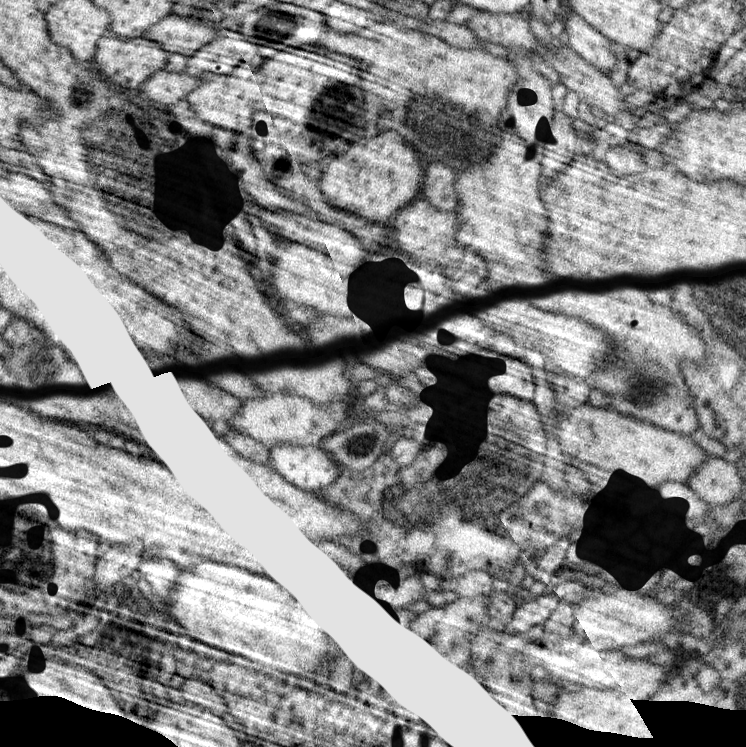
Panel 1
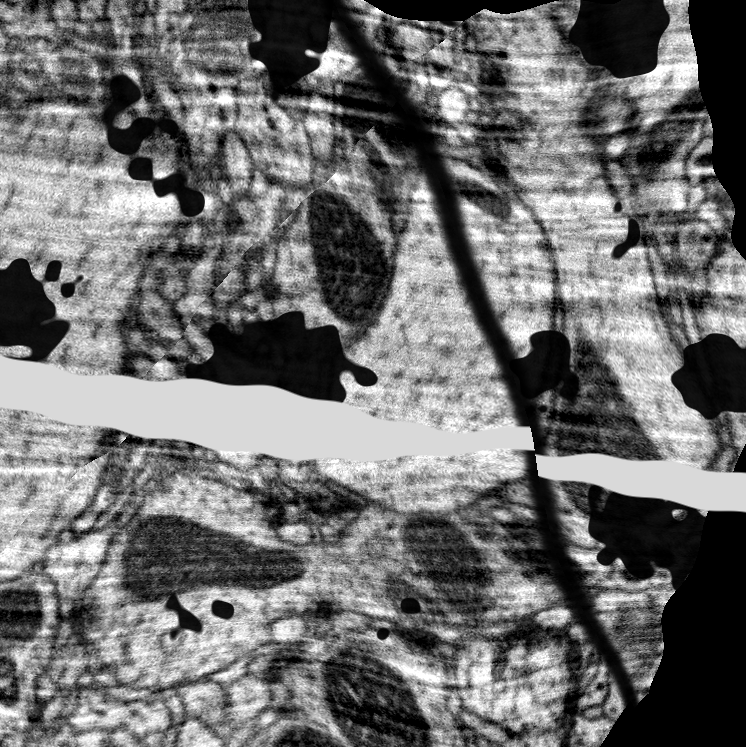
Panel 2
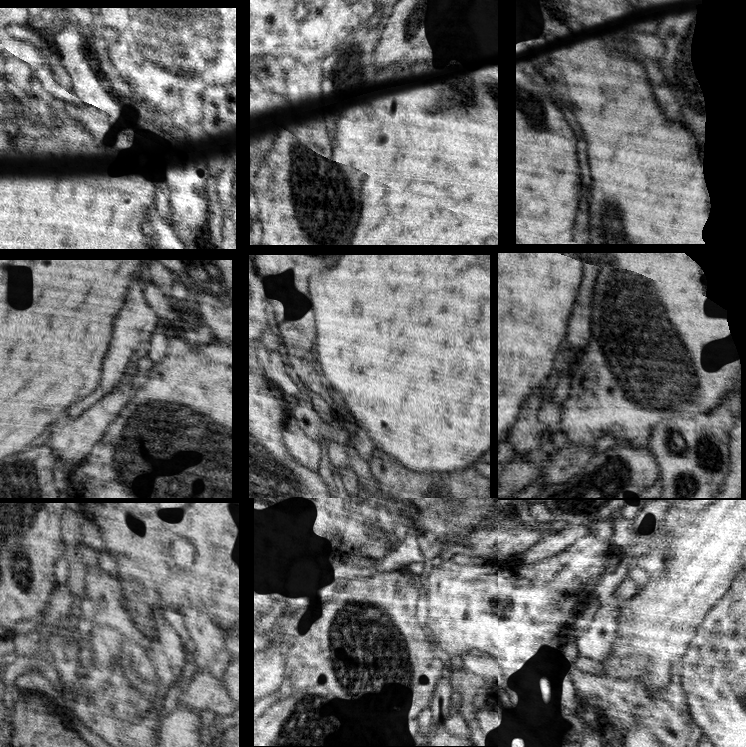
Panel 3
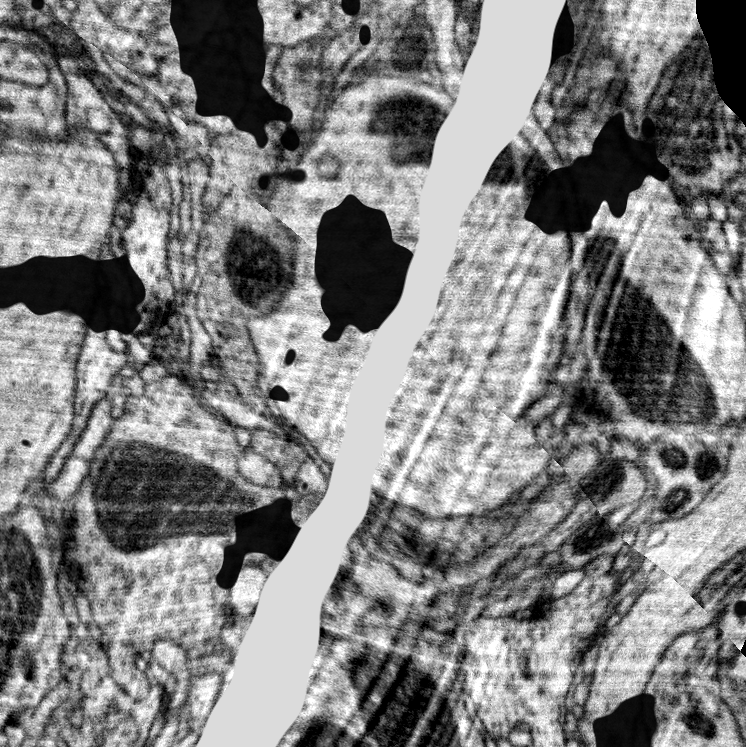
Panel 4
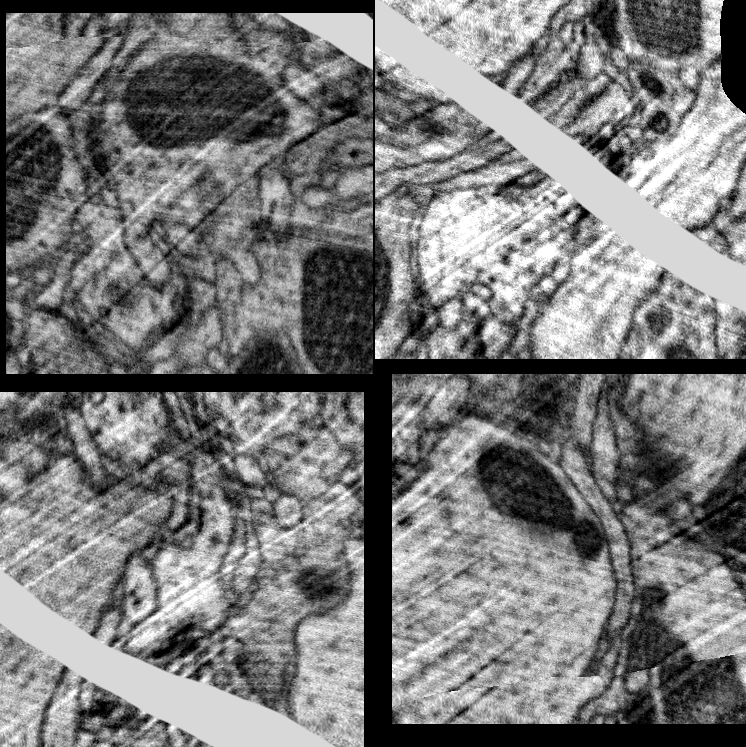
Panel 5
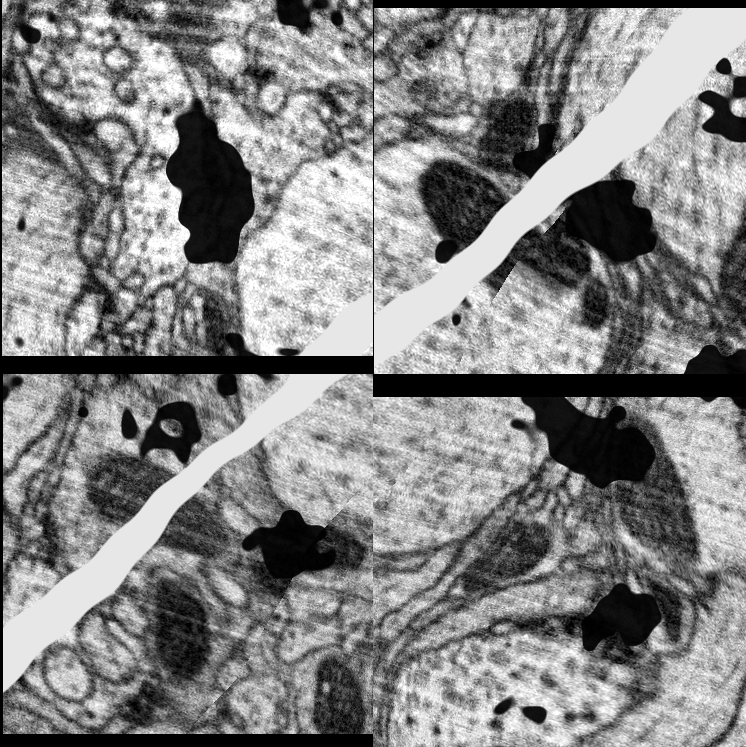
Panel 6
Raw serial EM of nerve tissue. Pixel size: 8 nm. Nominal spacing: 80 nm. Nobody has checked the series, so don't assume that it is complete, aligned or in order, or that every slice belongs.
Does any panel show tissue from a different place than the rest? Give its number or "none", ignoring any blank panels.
1

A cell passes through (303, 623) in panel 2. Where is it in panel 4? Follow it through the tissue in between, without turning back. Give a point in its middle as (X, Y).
(248, 588)

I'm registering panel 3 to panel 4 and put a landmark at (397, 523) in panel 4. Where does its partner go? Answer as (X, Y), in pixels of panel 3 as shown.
(384, 482)

